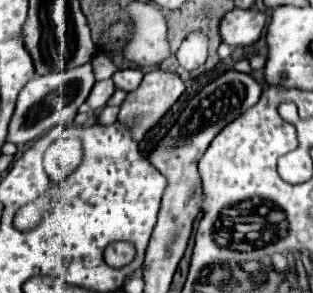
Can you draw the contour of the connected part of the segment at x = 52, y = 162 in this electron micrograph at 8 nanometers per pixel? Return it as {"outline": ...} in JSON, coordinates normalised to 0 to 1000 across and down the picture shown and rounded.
{"outline":[[[179,478],[147,519],[141,519],[141,573],[185,635],[198,628],[217,594],[256,560],[262,505],[249,478]]]}

